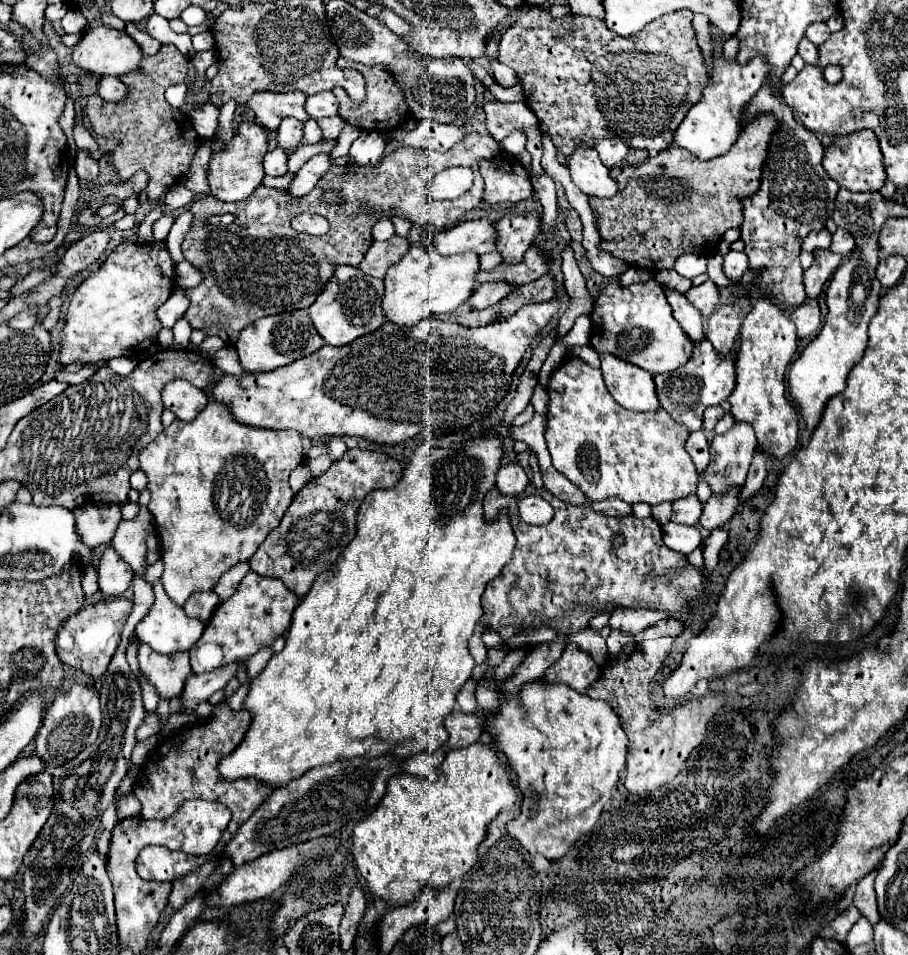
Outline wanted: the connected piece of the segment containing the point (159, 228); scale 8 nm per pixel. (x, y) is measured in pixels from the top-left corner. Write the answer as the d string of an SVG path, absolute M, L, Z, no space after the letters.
M164 213L158 221L154 221L154 225L152 225L152 233L154 233L154 239L156 239L156 241L166 239L166 235L168 235L170 227L174 225L176 217L178 217L176 213Z

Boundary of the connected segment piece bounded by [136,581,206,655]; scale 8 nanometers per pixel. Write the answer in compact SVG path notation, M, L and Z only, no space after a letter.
M162 581L154 583L154 595L156 595L156 601L154 601L152 609L136 625L136 633L138 633L140 643L150 645L156 653L162 653L162 655L172 655L172 653L178 653L178 651L190 651L192 645L196 645L196 641L204 633L204 627L206 627L204 621L200 621L198 617L188 617L182 607L178 607L176 603L172 603L168 599L168 595L164 593Z

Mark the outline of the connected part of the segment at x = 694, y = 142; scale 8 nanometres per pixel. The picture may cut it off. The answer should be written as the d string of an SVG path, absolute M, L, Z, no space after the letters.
M756 55L754 59L750 59L744 65L738 63L736 57L714 59L712 77L702 91L702 99L696 105L692 105L692 109L688 111L688 115L676 129L674 145L692 151L702 161L708 161L708 159L728 153L728 149L740 137L740 129L744 127L742 125L744 109L748 107L750 99L758 93L758 89L768 83L770 71L772 71L772 67L768 65L764 55Z

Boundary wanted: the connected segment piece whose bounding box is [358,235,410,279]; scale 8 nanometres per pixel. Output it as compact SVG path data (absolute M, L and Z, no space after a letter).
M394 235L388 241L374 241L370 245L368 253L364 255L362 263L358 265L358 269L370 277L384 279L388 267L398 263L400 257L408 251L408 247L410 247L410 243L406 239L400 239L398 235Z

